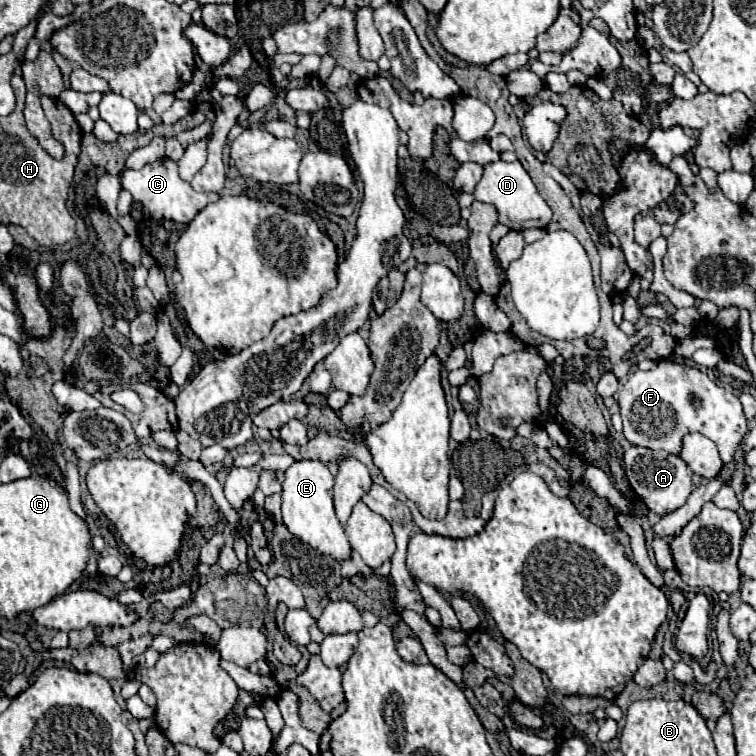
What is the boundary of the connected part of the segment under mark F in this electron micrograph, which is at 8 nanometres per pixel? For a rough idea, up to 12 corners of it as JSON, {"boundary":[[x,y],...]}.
{"boundary":[[659,361],[619,389],[623,437],[681,453],[685,435],[733,459],[747,433],[735,393]]}

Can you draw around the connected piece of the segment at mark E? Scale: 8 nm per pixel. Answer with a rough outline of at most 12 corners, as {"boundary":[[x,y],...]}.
{"boundary":[[295,461],[283,481],[291,535],[335,561],[351,545],[333,509],[333,475]]}

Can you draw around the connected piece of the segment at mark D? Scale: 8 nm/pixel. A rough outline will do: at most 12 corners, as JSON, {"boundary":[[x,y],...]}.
{"boundary":[[519,161],[487,165],[477,201],[523,231],[551,223]]}

